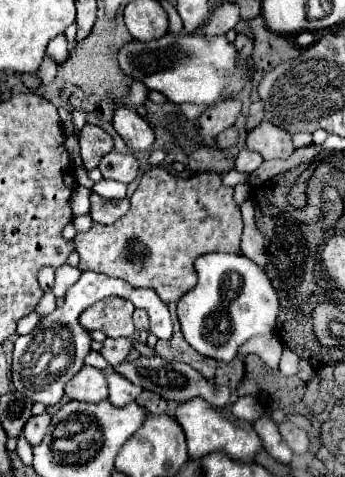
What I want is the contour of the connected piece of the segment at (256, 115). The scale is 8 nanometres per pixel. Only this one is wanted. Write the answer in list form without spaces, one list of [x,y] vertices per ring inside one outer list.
[[[258,101],[258,103],[252,103],[252,105],[250,105],[250,115],[248,115],[248,119],[246,119],[246,129],[248,129],[248,131],[254,129],[254,127],[262,121],[262,117],[264,117],[262,103],[260,103],[260,101]]]

